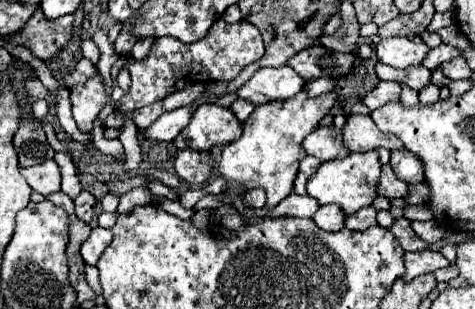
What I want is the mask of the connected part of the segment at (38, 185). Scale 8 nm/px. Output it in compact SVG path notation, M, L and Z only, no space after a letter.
M54 160L42 162L38 166L30 166L30 168L20 168L20 172L28 180L30 188L34 192L40 192L42 196L48 196L60 190L60 168Z

